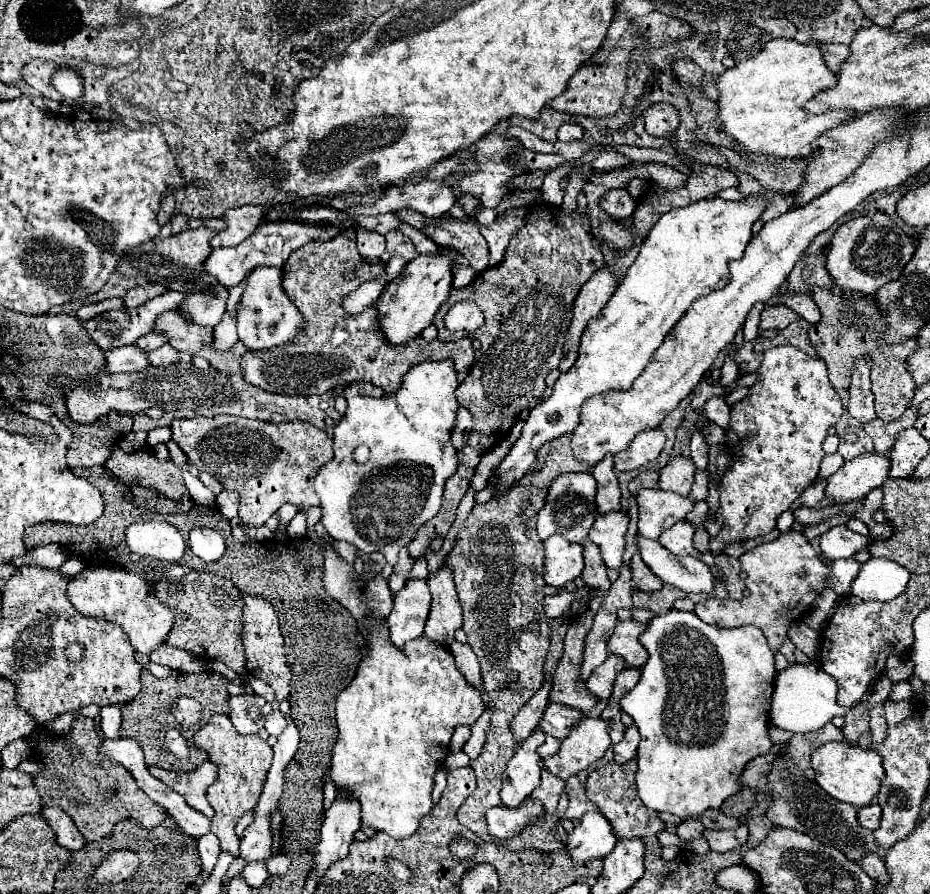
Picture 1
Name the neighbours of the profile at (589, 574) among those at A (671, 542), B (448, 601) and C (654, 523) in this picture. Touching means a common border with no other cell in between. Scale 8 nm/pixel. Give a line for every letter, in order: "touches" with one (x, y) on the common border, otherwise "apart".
A: apart
B: apart
C: apart

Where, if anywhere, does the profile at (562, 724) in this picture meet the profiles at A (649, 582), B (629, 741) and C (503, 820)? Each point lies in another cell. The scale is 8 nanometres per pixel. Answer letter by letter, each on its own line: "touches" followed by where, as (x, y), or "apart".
A: apart
B: apart
C: apart

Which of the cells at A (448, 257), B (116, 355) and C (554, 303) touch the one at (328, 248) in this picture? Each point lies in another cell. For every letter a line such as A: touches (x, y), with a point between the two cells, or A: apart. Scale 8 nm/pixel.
A: touches (383, 332)
B: apart
C: touches (446, 341)

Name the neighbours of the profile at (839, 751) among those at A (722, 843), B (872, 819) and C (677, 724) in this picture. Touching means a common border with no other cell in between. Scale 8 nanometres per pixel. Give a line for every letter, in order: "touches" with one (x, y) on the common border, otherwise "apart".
A: apart
B: touches (867, 804)
C: apart

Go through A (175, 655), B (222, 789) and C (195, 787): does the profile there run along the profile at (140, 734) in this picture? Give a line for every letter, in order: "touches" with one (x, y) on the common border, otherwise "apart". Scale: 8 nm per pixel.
A: touches (185, 671)
B: touches (198, 747)
C: touches (162, 767)

